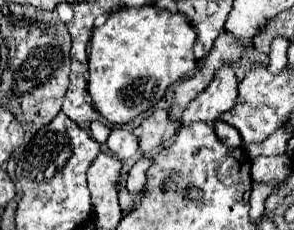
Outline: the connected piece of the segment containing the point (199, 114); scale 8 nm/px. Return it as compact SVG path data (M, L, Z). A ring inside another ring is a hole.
M220 69L214 75L214 81L198 93L194 101L182 113L182 125L192 125L198 121L214 123L226 111L236 105L238 99L238 79L232 69Z

